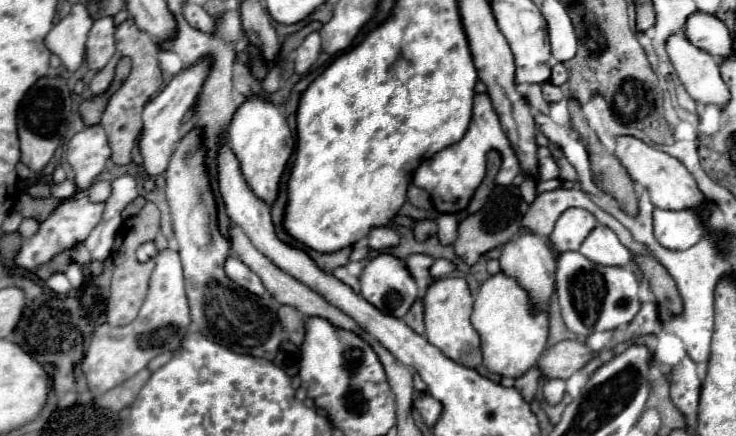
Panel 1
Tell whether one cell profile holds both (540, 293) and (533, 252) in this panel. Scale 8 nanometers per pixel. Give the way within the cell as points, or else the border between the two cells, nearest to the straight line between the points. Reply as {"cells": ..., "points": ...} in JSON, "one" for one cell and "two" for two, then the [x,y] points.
{"cells":"one","points":[[535,273]]}

